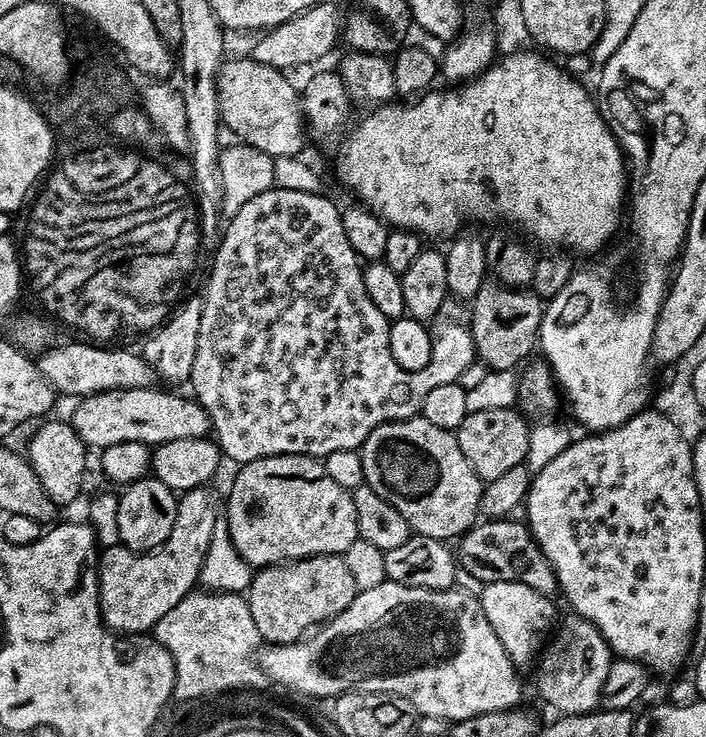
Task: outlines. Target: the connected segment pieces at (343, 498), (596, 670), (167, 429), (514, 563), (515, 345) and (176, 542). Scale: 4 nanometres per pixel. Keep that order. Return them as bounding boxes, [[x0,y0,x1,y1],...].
[[228,456,357,569],[534,614,614,716],[71,386,212,450],[456,518,558,597],[470,282,543,372],[98,488,218,634]]

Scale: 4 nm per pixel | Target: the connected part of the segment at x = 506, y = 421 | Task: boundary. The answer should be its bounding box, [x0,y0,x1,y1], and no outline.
[454,407,530,482]

